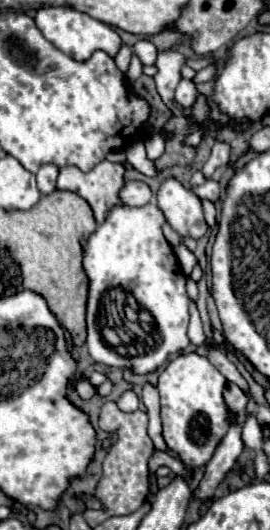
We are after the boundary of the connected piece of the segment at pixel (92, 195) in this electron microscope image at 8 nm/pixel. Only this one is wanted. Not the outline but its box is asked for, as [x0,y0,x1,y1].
[57,161,125,223]

